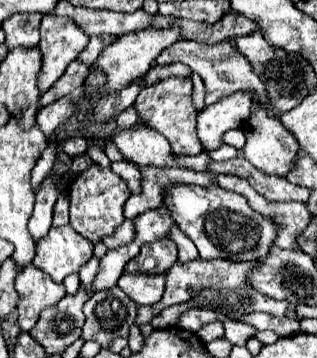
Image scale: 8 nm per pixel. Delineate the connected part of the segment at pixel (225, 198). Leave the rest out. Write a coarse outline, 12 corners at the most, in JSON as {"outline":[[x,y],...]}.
{"outline":[[169,184],[163,204],[203,260],[259,260],[277,224],[241,194]]}

